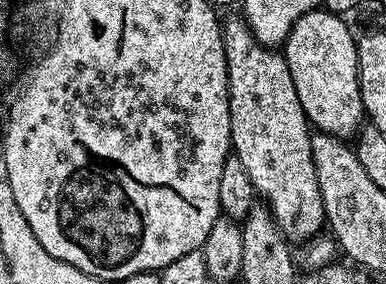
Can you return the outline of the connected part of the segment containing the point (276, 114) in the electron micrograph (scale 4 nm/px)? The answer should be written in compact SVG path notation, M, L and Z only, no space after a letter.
M242 18L225 19L222 24L224 53L228 67L228 101L230 102L231 151L242 162L257 197L268 205L272 217L282 234L290 242L311 241L321 235L320 227L325 227L322 194L318 190L318 174L314 174L314 154L308 116L298 102L298 90L294 90L294 78L290 78L290 66L275 47L260 44L248 29Z

